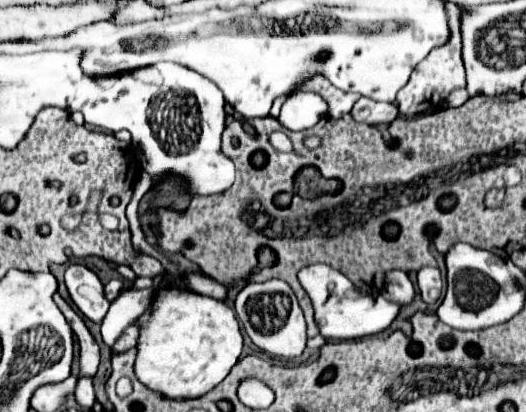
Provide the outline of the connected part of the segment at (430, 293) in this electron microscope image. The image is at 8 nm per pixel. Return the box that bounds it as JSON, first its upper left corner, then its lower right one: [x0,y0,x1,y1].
[418,268,442,304]

